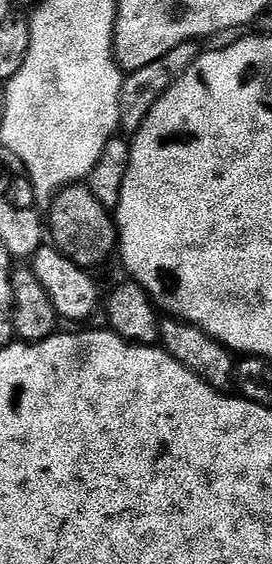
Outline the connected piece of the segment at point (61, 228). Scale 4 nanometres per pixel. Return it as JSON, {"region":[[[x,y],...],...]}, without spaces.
{"region":[[[78,183],[67,185],[59,190],[48,202],[47,233],[54,249],[80,269],[93,271],[96,265],[101,265],[109,256],[114,256],[117,244],[117,226],[110,210],[97,200],[88,184]]]}

